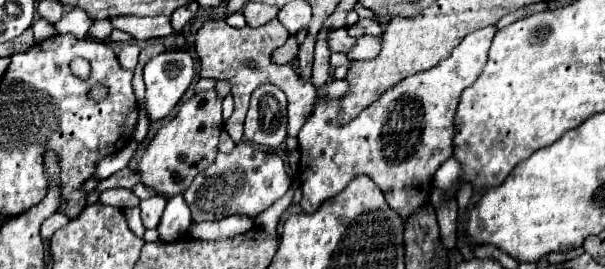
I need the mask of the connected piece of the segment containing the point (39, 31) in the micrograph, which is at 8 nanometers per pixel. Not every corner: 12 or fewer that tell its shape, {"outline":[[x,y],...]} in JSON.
{"outline":[[36,18],[32,22],[36,42],[56,34],[50,22]]}

